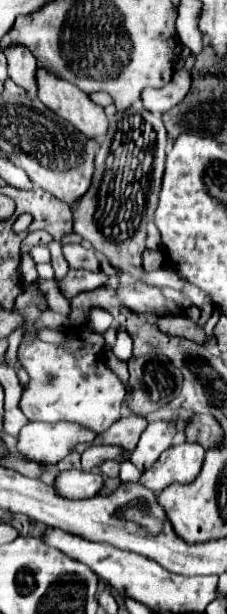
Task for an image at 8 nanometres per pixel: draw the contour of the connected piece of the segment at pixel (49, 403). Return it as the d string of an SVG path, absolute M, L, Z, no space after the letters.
M98 333L70 335L66 345L52 345L34 341L32 345L20 345L18 361L26 367L30 383L22 393L20 407L31 422L41 422L41 417L50 421L78 423L94 433L104 433L120 417L120 405L126 389L120 379L106 367L104 337Z

